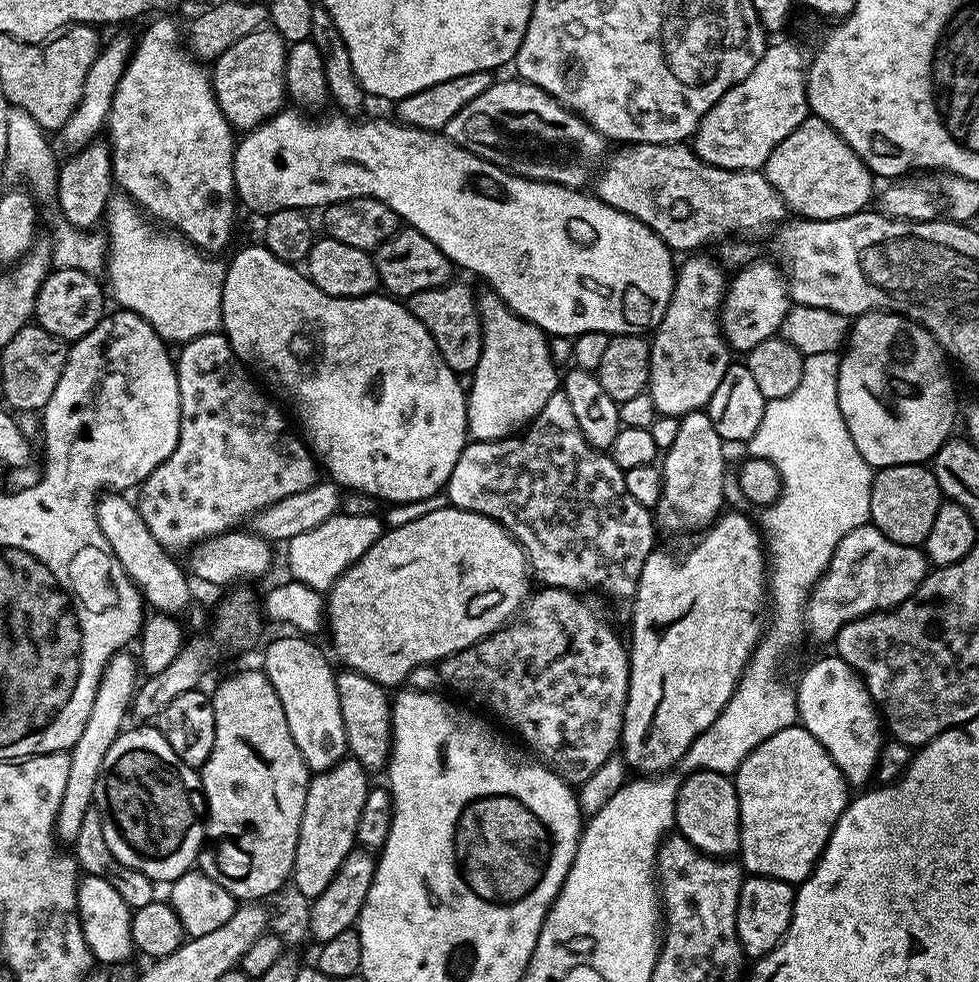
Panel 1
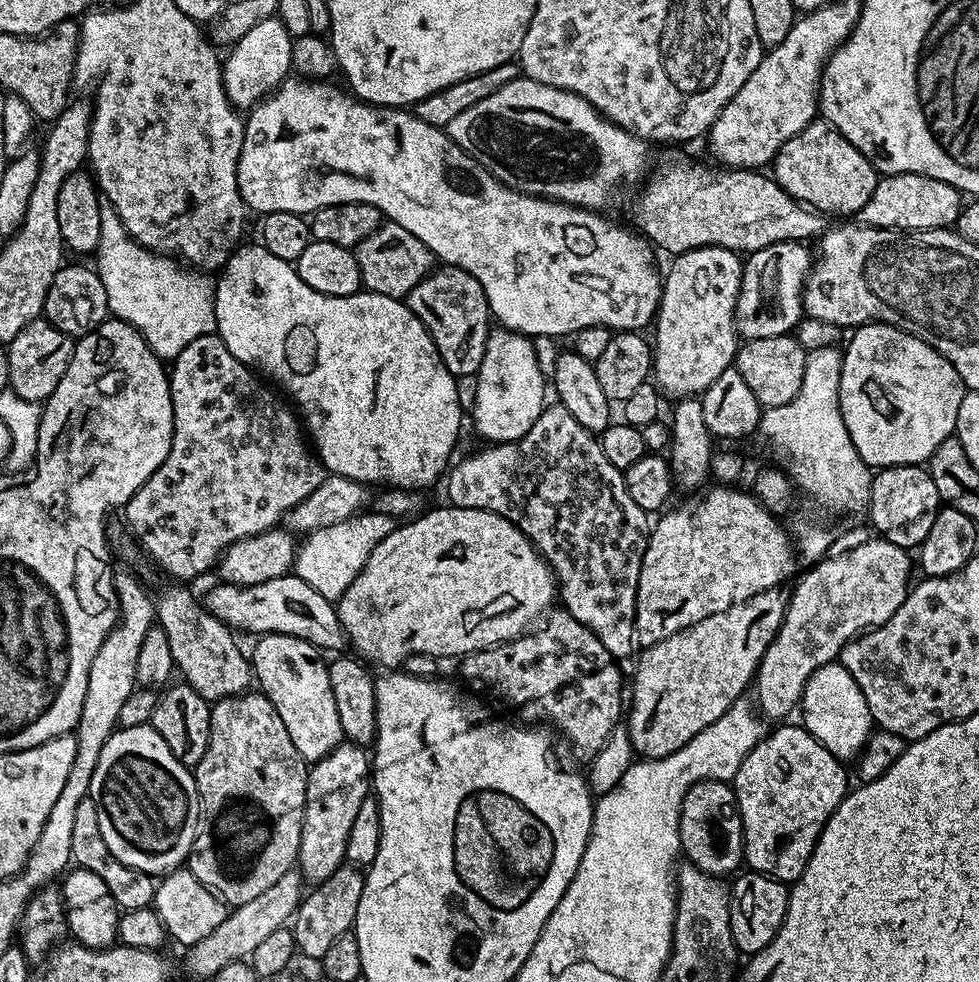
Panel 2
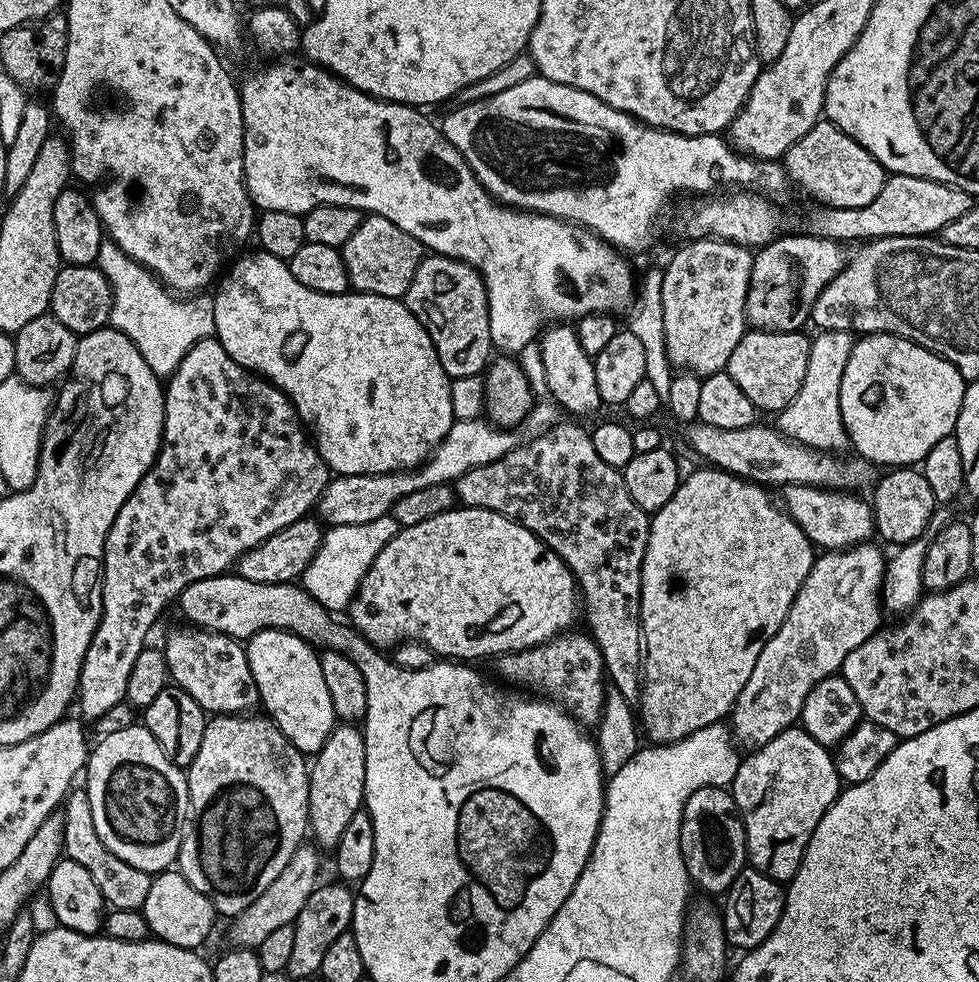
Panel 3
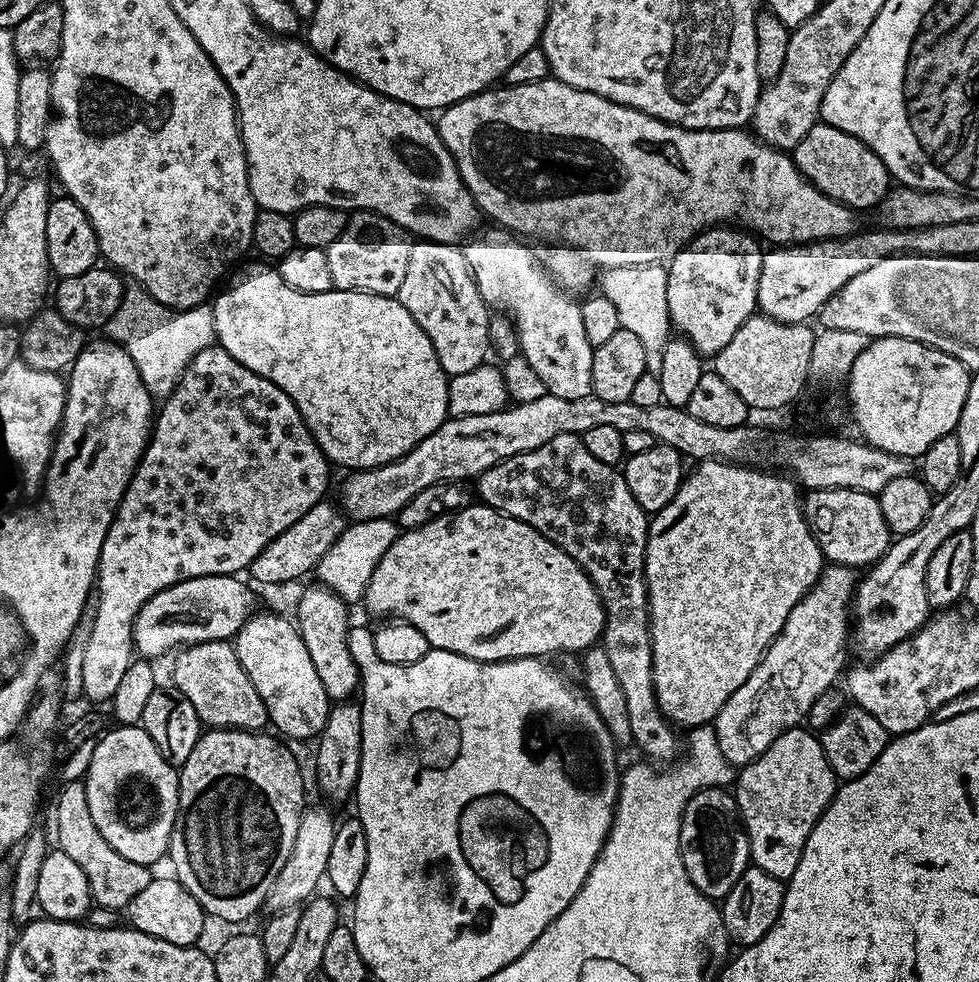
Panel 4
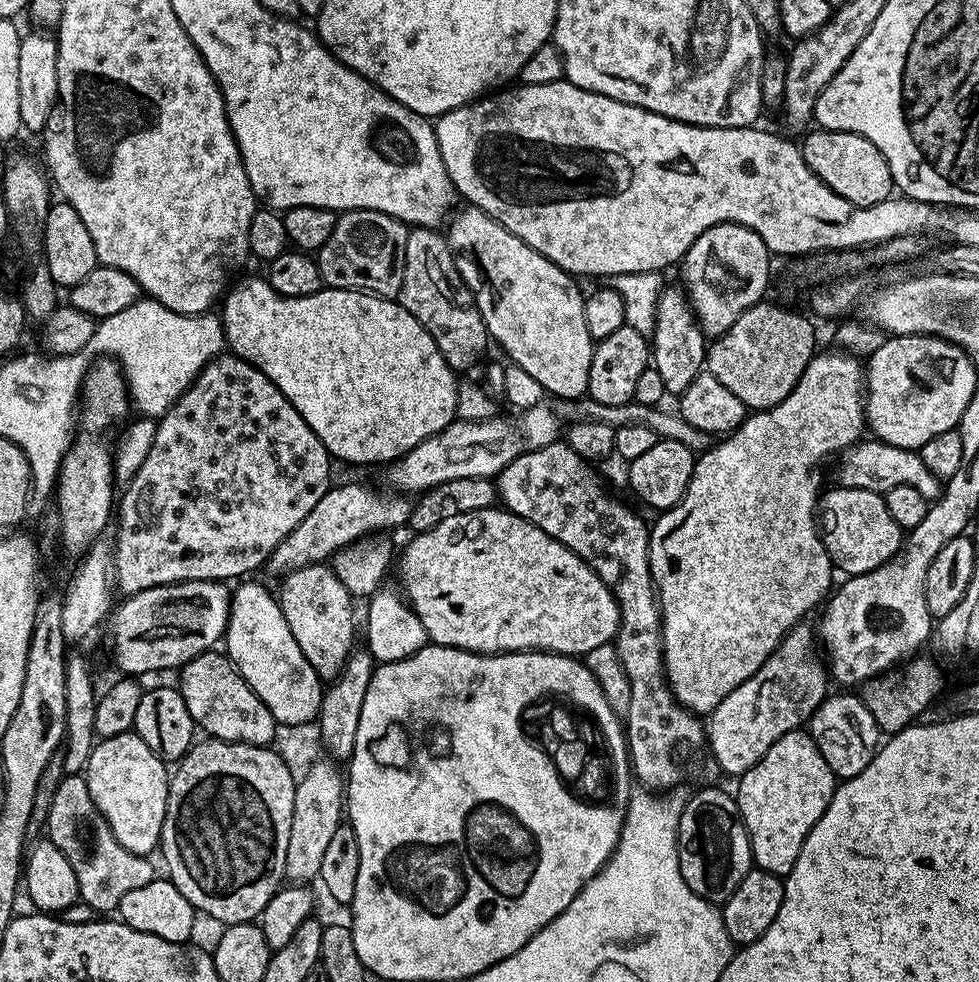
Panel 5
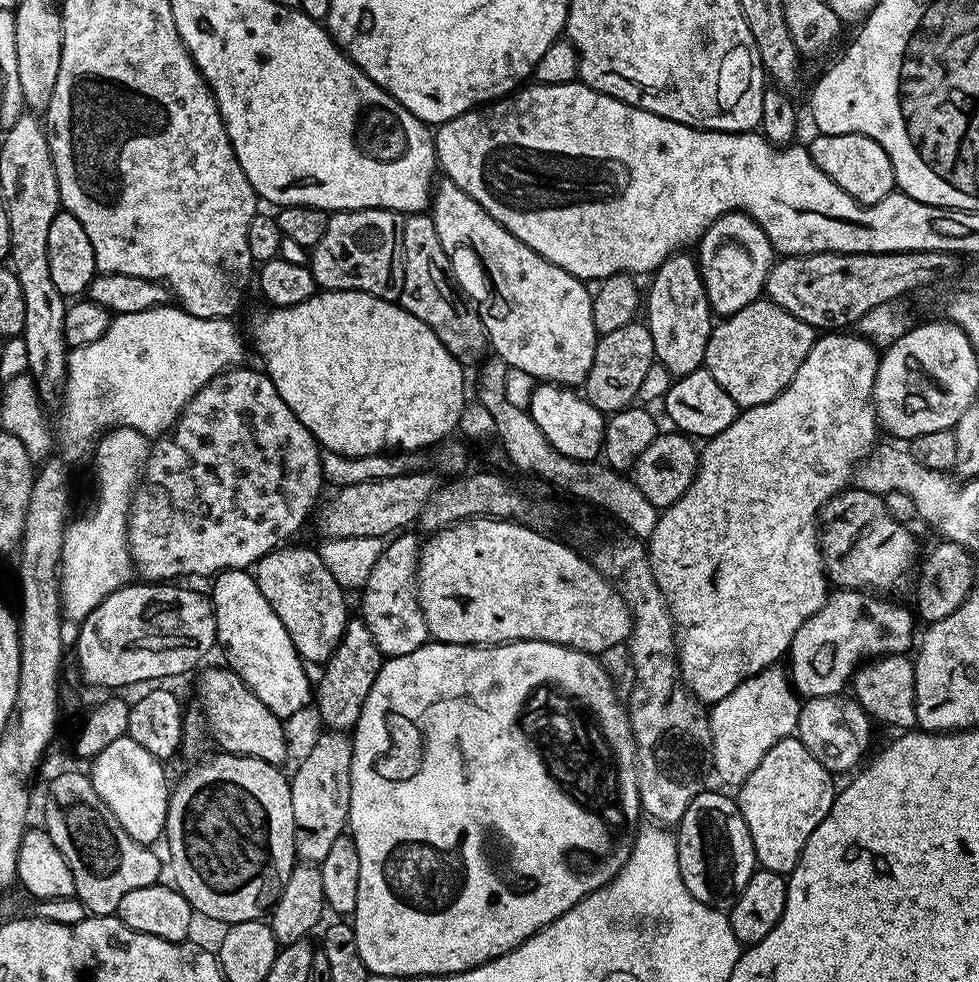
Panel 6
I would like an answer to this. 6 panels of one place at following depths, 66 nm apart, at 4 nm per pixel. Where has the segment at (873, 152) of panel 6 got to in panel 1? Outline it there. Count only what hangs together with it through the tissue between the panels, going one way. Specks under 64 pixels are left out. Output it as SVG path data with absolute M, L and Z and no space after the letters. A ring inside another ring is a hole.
M809 114L770 154L762 169L774 190L797 217L805 220L846 218L869 207L874 174L822 118Z

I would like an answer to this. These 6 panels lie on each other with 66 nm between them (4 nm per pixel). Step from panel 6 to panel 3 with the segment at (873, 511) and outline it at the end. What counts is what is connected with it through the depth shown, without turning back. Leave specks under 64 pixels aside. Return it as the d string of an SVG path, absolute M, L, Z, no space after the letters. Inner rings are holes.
M785 484L779 489L779 499L785 512L799 528L803 528L809 540L820 550L839 550L873 539L876 523L872 506L863 495L852 490L815 488L809 484Z

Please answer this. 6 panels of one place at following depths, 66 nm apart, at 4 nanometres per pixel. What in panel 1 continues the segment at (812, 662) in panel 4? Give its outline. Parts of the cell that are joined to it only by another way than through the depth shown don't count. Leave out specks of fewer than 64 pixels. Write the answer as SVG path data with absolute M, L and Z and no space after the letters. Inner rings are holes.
M871 522L850 530L850 534L846 534L846 538L838 542L827 570L822 574L820 581L812 587L812 597L808 599L806 609L807 635L813 636L816 640L835 641L844 624L854 622L872 612L896 608L902 602L906 602L906 598L910 598L914 590L918 590L918 586L927 578L929 571L930 565L923 547L890 542L890 538L886 538L886 534L882 534L882 530L878 530Z

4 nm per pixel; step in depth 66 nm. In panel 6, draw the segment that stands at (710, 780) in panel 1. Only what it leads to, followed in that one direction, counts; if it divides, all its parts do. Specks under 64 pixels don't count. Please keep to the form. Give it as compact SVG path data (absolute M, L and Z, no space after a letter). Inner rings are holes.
M711 790L699 792L690 806L686 806L686 814L682 814L675 837L682 882L698 902L731 905L757 871L754 842L740 813L739 803L733 797L731 800Z

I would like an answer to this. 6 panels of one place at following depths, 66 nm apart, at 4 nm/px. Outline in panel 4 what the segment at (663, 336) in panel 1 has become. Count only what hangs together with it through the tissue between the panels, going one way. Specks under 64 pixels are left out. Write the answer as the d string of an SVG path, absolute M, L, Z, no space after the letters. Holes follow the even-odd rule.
M709 227L685 244L667 265L669 274L667 301L671 327L683 339L689 340L704 358L715 358L722 350L722 346L726 346L726 342L734 338L738 326L742 326L742 322L749 320L757 311L758 274L762 274L764 257L762 247L760 248L761 241L747 231L735 232L732 228L735 227Z

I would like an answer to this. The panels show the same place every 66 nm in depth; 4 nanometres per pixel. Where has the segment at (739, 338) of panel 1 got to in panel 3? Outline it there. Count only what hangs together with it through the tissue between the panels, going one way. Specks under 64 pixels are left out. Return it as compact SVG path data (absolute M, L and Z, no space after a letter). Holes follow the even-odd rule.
M801 234L779 235L769 244L761 247L752 257L750 286L746 294L744 319L747 327L761 332L798 332L809 323L812 307L822 290L844 269L846 263L845 245L835 240L805 236Z

